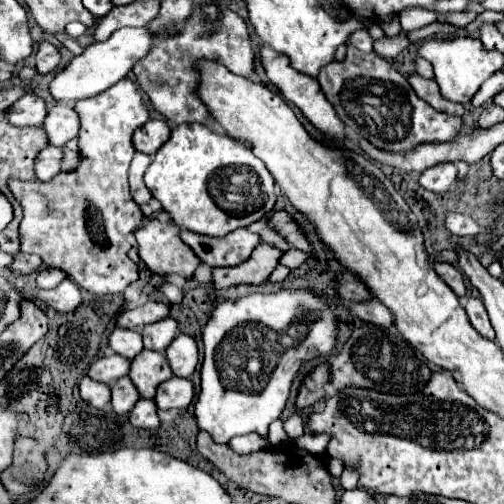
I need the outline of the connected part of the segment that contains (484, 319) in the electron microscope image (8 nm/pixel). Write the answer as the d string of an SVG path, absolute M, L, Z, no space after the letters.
M469 299L467 301L467 305L465 305L465 311L467 311L467 315L469 315L469 321L471 321L471 325L485 337L485 339L495 339L495 333L493 333L493 327L491 327L491 323L489 323L489 317L487 317L487 309L485 309L485 305L483 305L483 301L481 299Z

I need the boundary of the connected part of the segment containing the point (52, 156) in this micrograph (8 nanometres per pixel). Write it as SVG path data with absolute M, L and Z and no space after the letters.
M47 145L35 159L35 177L39 181L51 181L61 169L59 169L59 161L61 161L63 153L59 147Z

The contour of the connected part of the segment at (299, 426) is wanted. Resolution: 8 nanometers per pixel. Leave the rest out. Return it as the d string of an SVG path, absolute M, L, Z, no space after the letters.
M295 413L295 415L291 415L291 417L283 423L283 427L285 427L285 433L287 433L289 437L299 437L299 435L303 435L303 429L305 429L303 417Z

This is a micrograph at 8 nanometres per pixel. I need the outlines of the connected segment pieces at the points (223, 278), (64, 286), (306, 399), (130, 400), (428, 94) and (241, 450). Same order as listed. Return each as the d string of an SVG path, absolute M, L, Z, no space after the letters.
M259 243L259 247L245 263L235 267L213 269L211 283L215 289L229 289L235 285L261 285L275 271L281 255L283 251L277 251L271 245Z
M65 279L55 289L49 289L49 291L39 289L39 299L43 303L47 303L47 307L57 309L59 313L71 313L73 309L77 309L81 305L83 295L81 295L81 289L73 281Z
M319 363L317 367L313 367L313 371L301 381L299 393L297 393L297 409L305 409L311 407L315 401L325 397L323 385L329 381L329 365L327 363Z
M121 377L111 385L111 405L117 415L129 413L137 403L137 399L139 399L139 393L135 385L129 381L129 377Z
M417 73L413 75L407 75L407 81L409 85L413 87L413 91L423 99L427 101L433 109L437 111L445 111L445 113L451 113L451 115L463 115L465 113L465 107L461 103L453 103L453 101L445 101L437 89L437 83L433 79L423 79L419 77Z
M249 433L249 435L241 435L241 437L233 437L229 441L229 447L237 455L249 455L249 453L255 453L255 451L263 449L265 447L265 439L261 439L257 433Z

